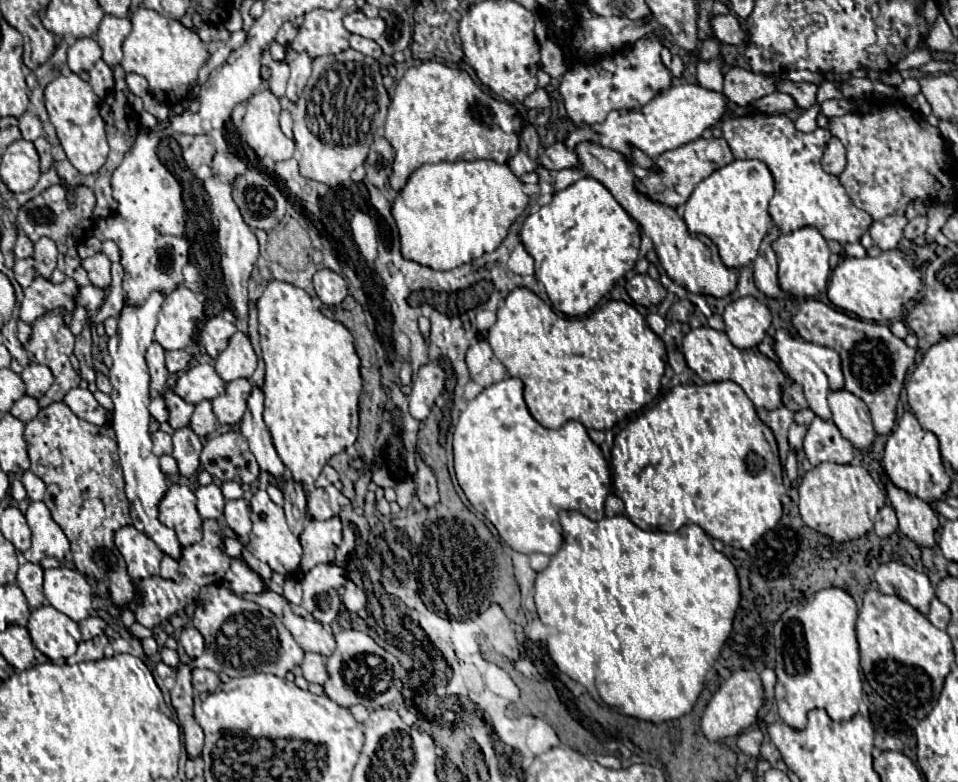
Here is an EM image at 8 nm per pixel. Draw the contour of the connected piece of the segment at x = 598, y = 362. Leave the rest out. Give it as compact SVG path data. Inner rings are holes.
M518 287L518 289L514 289L514 291L506 297L504 305L498 309L498 321L490 327L490 337L488 337L488 339L490 339L490 347L492 347L494 355L506 365L508 373L510 373L512 377L522 379L522 383L524 383L524 401L526 401L526 405L528 405L530 415L532 415L540 425L544 425L544 427L548 427L548 429L558 429L558 427L562 427L562 425L564 425L566 421L570 421L570 419L580 421L586 429L598 429L598 431L612 429L622 417L626 417L628 413L634 413L634 411L646 407L646 405L658 395L658 391L660 391L660 379L662 379L664 369L666 369L666 349L664 349L664 343L662 343L660 337L646 325L644 317L642 317L632 305L628 305L628 303L624 303L624 301L608 301L608 303L604 303L602 307L594 309L592 313L588 313L588 315L584 315L584 317L570 319L570 317L560 317L560 315L556 315L556 313L554 313L538 295L534 295L530 289Z

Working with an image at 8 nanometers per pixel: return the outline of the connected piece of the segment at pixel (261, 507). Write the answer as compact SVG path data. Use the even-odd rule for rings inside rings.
M258 489L252 499L250 499L250 509L252 509L252 533L250 533L250 541L248 541L248 549L264 563L270 565L272 571L276 573L292 573L298 569L300 563L300 555L302 555L302 547L298 537L288 529L286 525L286 517L284 517L284 509L278 507L264 489Z

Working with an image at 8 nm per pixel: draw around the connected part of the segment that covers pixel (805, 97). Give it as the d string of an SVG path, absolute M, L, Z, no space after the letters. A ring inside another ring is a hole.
M779 78L776 87L778 91L792 95L796 105L802 107L802 109L810 109L812 105L818 103L814 83L794 83L790 80Z

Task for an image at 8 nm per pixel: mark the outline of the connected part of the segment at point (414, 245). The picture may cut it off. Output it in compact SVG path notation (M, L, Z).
M456 161L418 167L392 201L392 217L400 233L400 251L404 259L426 265L434 271L454 269L462 263L492 253L506 237L514 219L528 205L528 195L522 191L520 179L496 161Z

